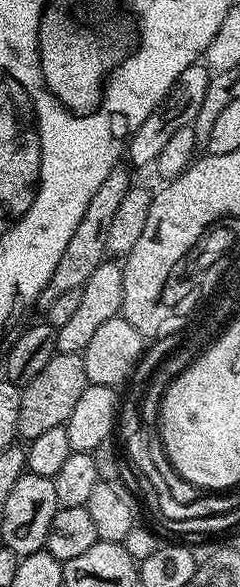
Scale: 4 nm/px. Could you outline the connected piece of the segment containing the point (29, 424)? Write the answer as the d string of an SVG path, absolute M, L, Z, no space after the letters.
M55 353L52 359L48 359L48 364L40 370L40 375L36 375L36 379L21 386L20 415L16 415L18 437L28 443L36 439L36 435L49 431L52 427L65 425L80 395L84 395L87 384L81 353Z

